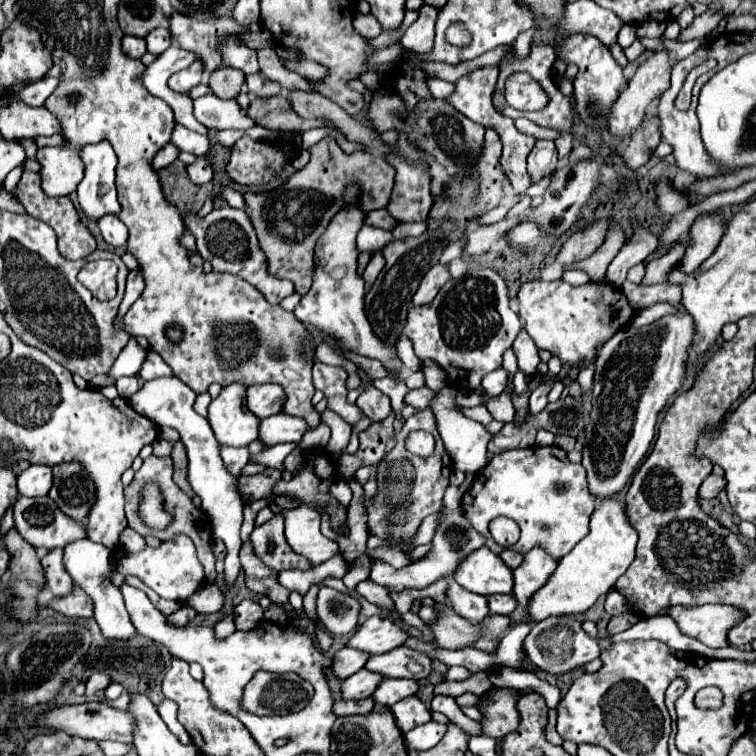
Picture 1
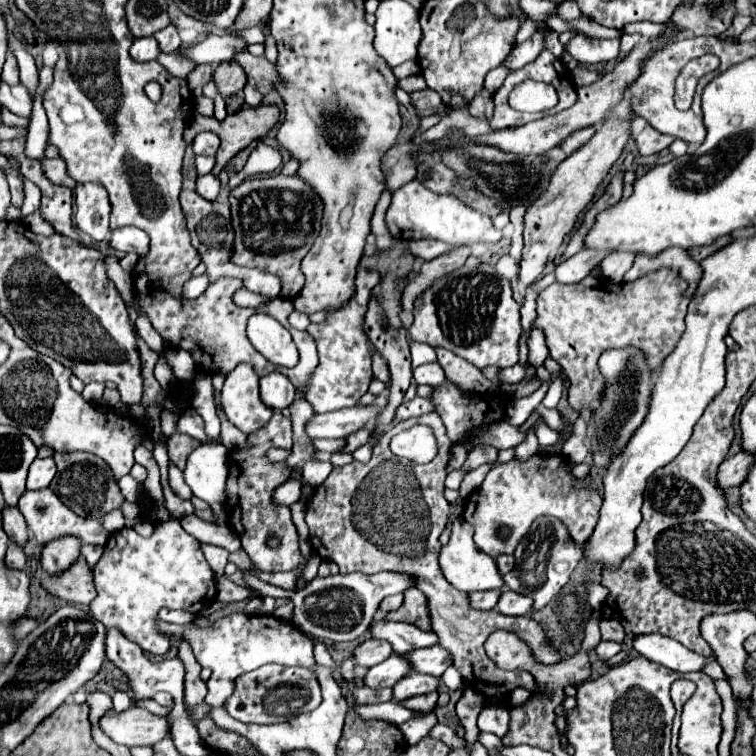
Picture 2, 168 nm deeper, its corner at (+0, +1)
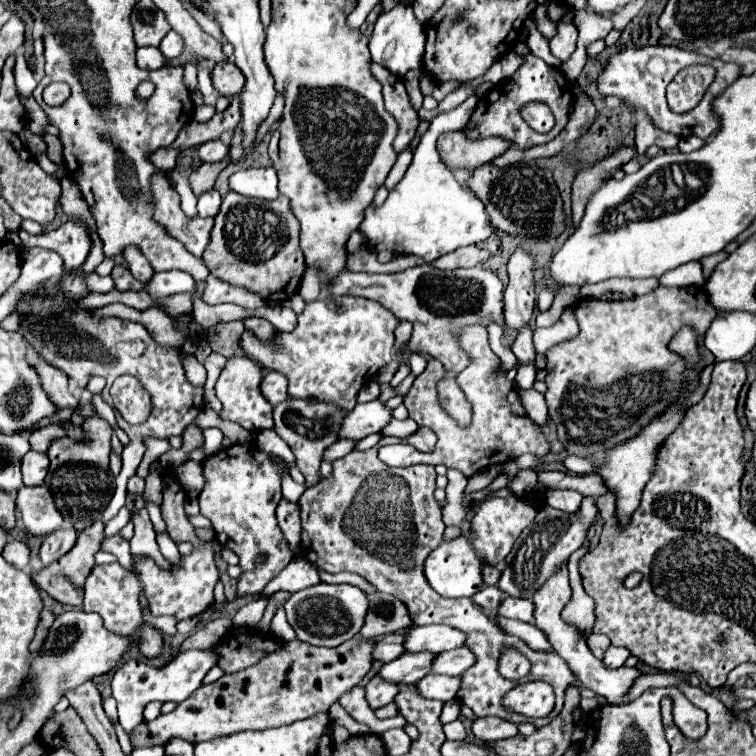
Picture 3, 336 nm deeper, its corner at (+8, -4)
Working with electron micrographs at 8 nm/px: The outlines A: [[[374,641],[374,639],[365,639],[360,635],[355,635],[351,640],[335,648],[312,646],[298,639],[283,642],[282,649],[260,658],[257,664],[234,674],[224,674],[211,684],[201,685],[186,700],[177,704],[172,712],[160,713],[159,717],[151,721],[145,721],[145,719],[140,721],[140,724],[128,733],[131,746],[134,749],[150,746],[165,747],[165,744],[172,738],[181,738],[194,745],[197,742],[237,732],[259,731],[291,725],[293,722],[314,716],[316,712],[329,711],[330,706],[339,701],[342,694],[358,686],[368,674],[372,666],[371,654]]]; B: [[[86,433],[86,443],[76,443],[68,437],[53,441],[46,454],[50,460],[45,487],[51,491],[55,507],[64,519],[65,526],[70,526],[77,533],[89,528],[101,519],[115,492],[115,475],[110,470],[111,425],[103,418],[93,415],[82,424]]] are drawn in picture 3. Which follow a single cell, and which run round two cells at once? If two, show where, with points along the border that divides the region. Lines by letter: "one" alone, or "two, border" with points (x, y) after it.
A: one
B: one

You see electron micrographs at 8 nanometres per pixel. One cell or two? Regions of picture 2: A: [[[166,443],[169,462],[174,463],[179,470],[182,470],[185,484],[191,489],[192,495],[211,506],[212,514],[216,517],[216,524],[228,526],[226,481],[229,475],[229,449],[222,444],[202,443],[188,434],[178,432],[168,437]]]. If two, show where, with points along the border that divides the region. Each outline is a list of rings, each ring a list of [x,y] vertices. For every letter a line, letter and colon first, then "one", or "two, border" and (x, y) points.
A: two, border (202, 443), (186, 457), (183, 469)

